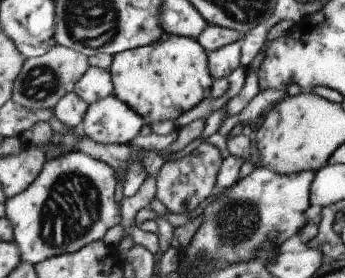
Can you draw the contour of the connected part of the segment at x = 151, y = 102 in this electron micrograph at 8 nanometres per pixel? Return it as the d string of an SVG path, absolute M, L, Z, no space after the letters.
M161 35L151 44L115 54L107 70L112 94L130 106L149 126L159 121L173 121L208 97L213 78L206 60L206 52L196 40Z

